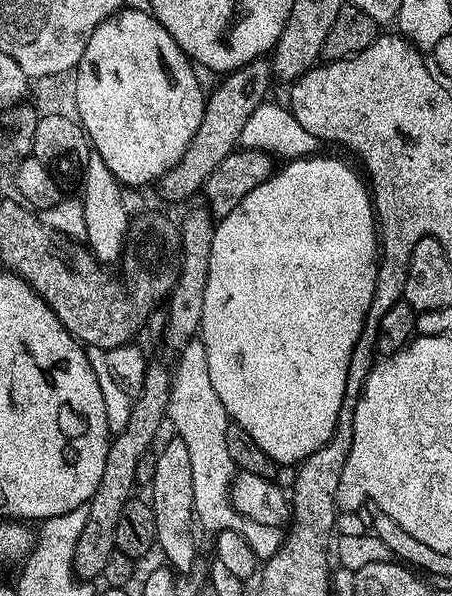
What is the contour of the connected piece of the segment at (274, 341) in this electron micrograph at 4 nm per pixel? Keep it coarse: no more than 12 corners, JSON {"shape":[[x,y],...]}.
{"shape":[[282,164],[216,222],[199,340],[278,466],[335,431],[370,186]]}

